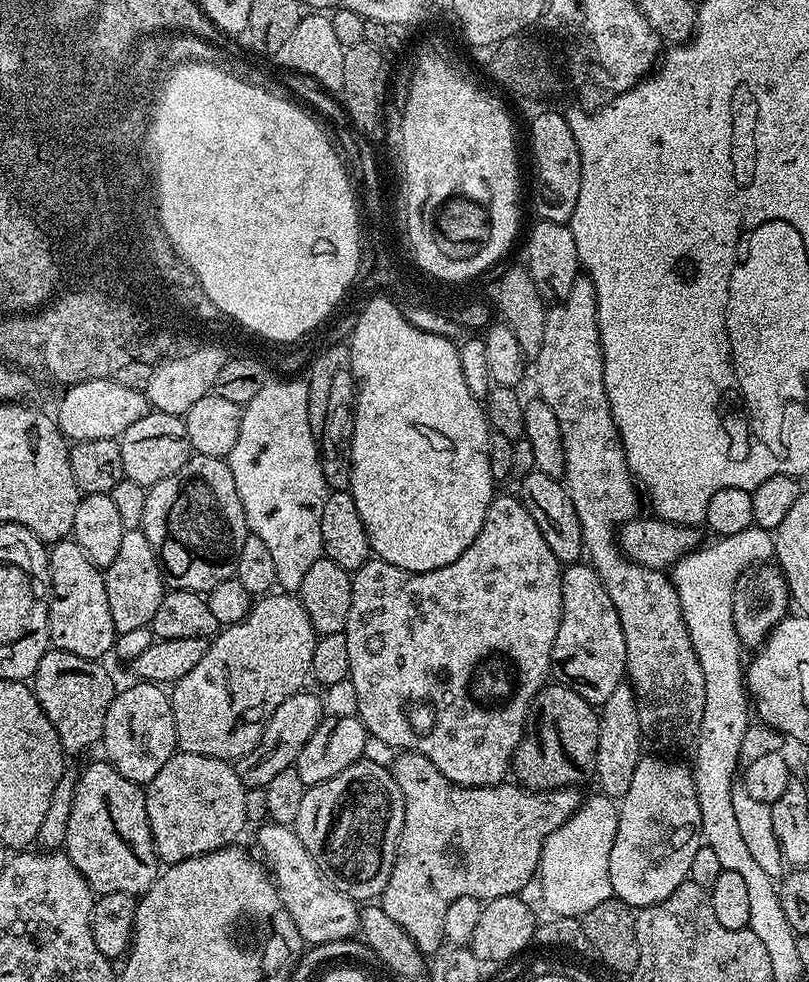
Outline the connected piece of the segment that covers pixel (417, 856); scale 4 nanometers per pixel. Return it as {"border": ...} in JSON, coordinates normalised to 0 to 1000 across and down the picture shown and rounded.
{"border":[[[499,766],[489,774],[489,779],[483,779],[482,785],[485,791],[492,796],[492,804],[497,804],[497,813],[499,814],[499,836],[497,837],[497,849],[494,850],[494,860],[489,867],[489,881],[482,890],[482,898],[477,898],[475,908],[467,914],[471,925],[477,927],[477,931],[482,931],[482,935],[487,935],[487,939],[492,939],[492,943],[497,943],[497,947],[515,961],[515,965],[523,971],[533,971],[541,968],[546,964],[549,957],[549,948],[546,947],[546,939],[551,935],[551,927],[556,924],[556,919],[561,919],[561,914],[576,914],[577,912],[588,912],[596,919],[609,916],[617,912],[637,912],[646,909],[648,903],[653,899],[659,899],[660,893],[664,891],[667,883],[667,867],[675,857],[675,853],[690,845],[690,841],[695,841],[695,837],[705,834],[710,828],[716,825],[719,818],[719,811],[716,811],[711,801],[686,802],[679,807],[659,807],[656,802],[644,800],[638,796],[624,796],[621,798],[611,798],[606,802],[577,802],[570,798],[556,796],[556,792],[551,792],[551,788],[546,788],[546,784],[541,784],[541,780],[536,780],[536,776],[532,776],[532,772],[522,772],[522,768],[515,766]]]}

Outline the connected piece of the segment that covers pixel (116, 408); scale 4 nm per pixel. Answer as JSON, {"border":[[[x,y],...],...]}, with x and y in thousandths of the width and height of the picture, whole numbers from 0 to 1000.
{"border":[[[108,387],[78,396],[74,416],[67,420],[67,428],[85,449],[141,448],[157,436],[166,434],[185,418],[183,405],[161,393],[140,387]]]}

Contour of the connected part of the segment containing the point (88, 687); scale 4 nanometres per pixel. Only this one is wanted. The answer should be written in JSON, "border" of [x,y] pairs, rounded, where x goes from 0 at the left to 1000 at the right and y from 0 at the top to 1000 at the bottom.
{"border":[[[64,660],[47,674],[47,682],[37,691],[44,713],[57,731],[62,731],[80,767],[104,766],[117,758],[120,761],[129,753],[131,723],[136,723],[136,715],[146,704],[146,698],[129,678],[122,672],[96,670],[96,666]]]}

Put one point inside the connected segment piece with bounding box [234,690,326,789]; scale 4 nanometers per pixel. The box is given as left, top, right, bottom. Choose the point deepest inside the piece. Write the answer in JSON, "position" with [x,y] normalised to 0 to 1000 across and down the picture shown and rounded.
{"position":[358,739]}

